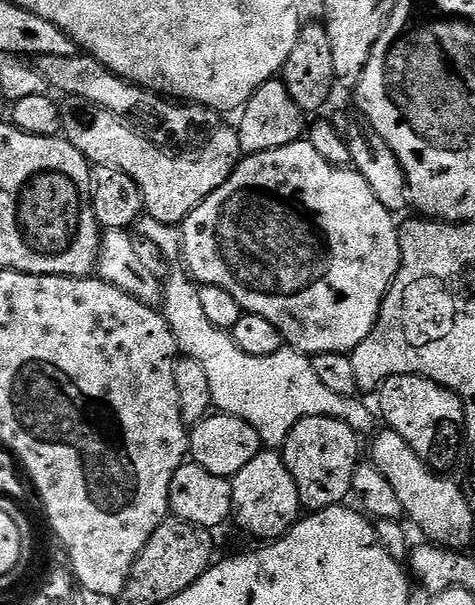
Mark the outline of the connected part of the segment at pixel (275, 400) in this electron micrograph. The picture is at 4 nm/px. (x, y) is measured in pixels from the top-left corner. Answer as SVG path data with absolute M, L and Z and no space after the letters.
M179 271L166 276L162 288L162 315L174 334L179 355L202 362L202 370L206 370L206 378L210 378L212 407L217 413L242 418L242 422L254 426L264 446L282 446L290 430L294 430L302 418L338 418L357 434L377 431L377 413L373 409L372 413L356 396L333 394L317 377L312 361L305 353L285 346L273 356L254 358L254 354L238 350L231 335L206 318L196 281L187 271Z

